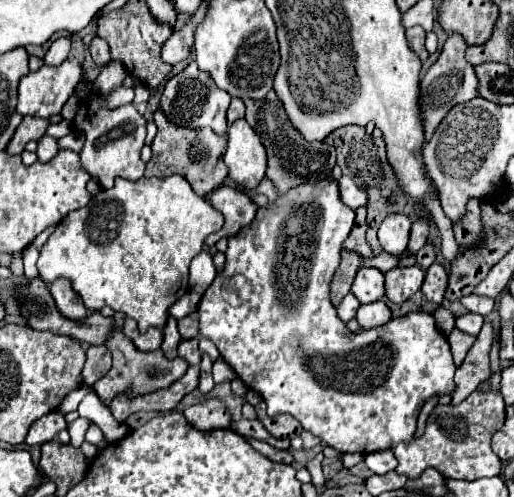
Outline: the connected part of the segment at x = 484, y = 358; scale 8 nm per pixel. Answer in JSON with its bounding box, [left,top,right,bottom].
[437,322,493,406]

